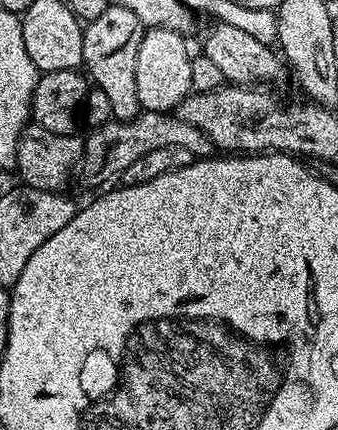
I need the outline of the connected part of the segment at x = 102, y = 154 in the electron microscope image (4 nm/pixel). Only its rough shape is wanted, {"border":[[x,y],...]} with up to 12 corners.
{"border":[[171,112],[110,120],[83,138],[78,177],[100,185],[146,151],[213,156],[198,127]]}

